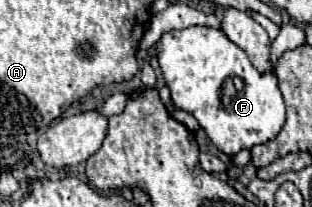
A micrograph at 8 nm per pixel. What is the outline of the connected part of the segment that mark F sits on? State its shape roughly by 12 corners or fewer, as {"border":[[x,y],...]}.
{"border":[[223,30],[155,44],[173,104],[227,156],[285,124],[277,76]]}

